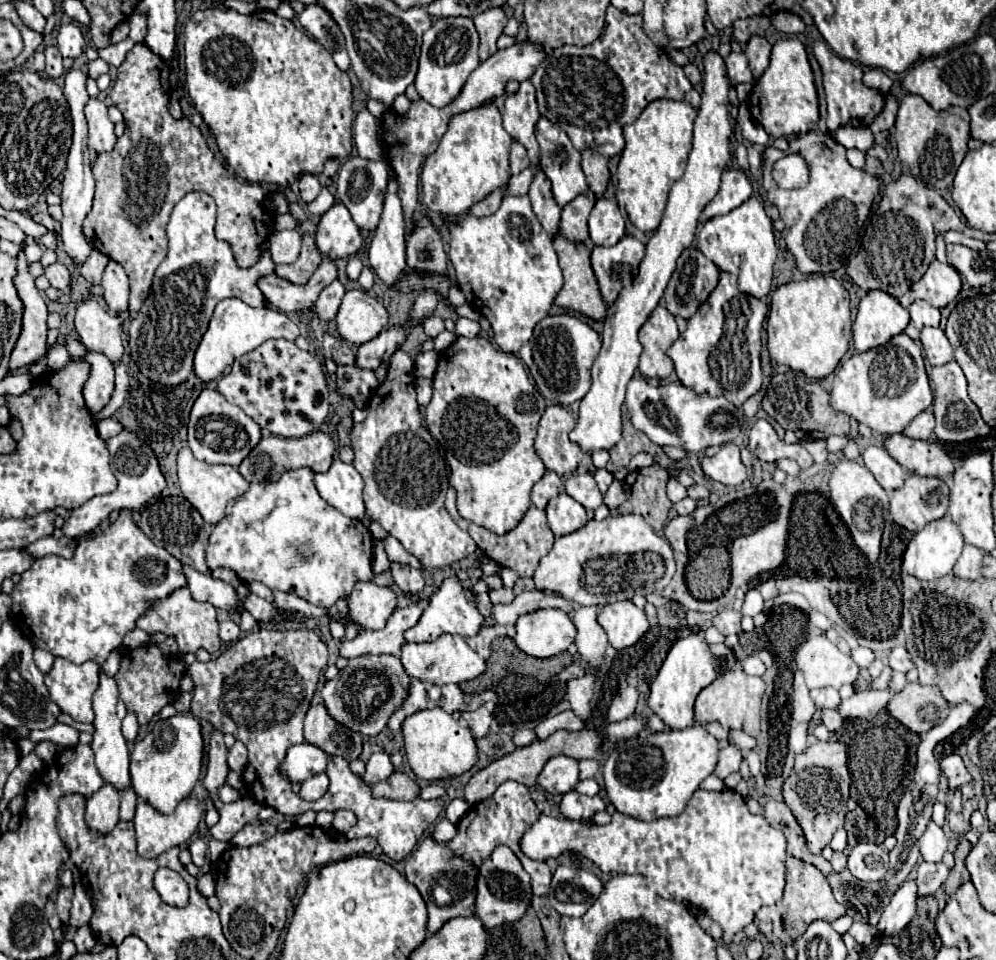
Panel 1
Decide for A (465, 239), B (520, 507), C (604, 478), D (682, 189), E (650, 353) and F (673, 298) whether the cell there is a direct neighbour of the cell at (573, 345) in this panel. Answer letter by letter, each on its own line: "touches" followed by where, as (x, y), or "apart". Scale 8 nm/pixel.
A: touches (531, 333)
B: touches (531, 379)
C: apart
D: touches (590, 367)
E: apart
F: apart

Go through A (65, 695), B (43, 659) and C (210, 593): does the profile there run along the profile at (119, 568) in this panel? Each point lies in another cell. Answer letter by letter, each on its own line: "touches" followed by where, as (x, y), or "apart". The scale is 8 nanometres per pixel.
A: touches (76, 662)
B: touches (45, 650)
C: touches (185, 575)

